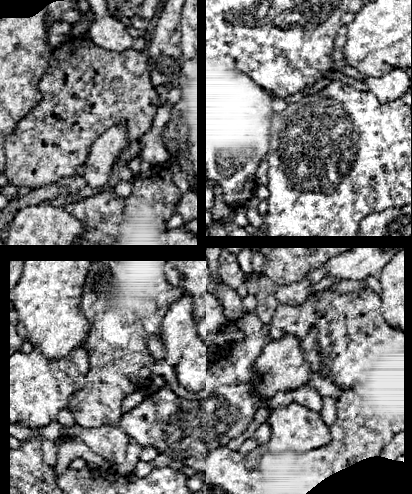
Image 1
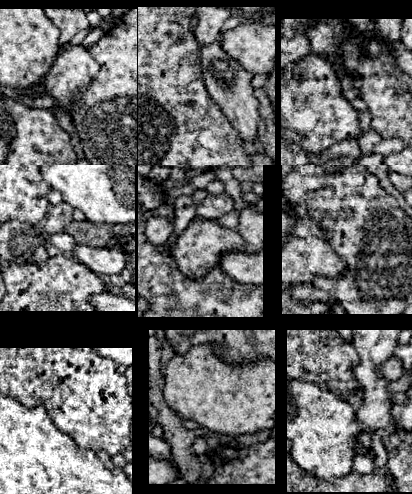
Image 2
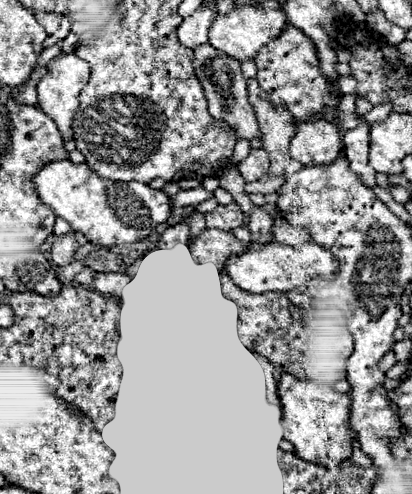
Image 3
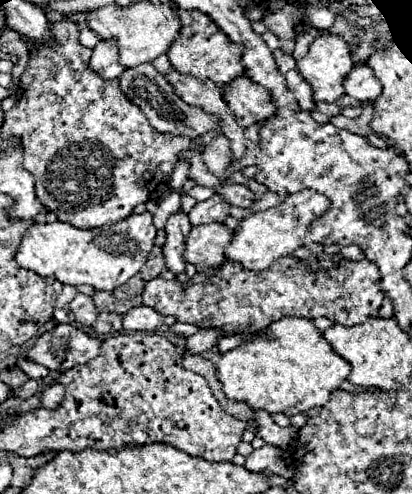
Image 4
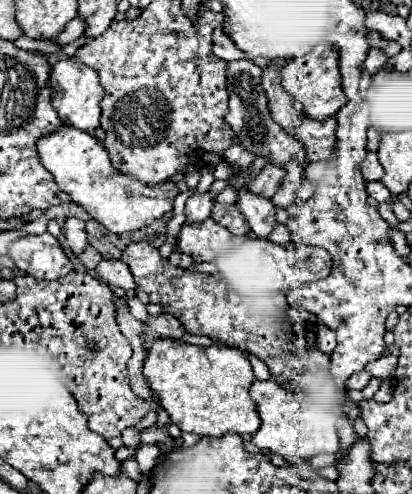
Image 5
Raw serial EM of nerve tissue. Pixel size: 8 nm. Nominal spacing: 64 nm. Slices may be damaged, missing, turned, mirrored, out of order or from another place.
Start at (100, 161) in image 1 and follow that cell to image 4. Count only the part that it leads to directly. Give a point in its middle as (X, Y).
(197, 344)

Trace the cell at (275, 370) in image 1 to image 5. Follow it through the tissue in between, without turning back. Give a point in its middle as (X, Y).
(320, 138)

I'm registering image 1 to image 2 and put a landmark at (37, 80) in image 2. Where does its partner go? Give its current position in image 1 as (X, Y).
(363, 52)

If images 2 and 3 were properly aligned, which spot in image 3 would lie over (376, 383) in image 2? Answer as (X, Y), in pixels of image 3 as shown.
(373, 376)

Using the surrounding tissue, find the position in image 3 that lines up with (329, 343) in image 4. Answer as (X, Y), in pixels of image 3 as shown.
(275, 387)

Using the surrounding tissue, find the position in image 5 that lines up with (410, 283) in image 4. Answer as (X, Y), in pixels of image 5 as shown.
(356, 390)

